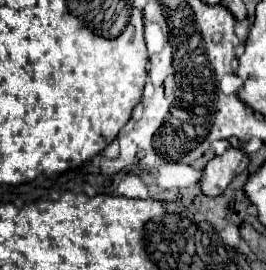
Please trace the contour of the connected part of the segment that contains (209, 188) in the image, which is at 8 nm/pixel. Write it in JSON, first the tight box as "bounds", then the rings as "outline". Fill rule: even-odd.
{"bounds":[200,149,250,195],"outline":[[[228,149],[224,155],[214,157],[204,167],[204,177],[200,181],[204,195],[222,195],[230,181],[240,175],[250,165],[250,157],[242,149]]]}

